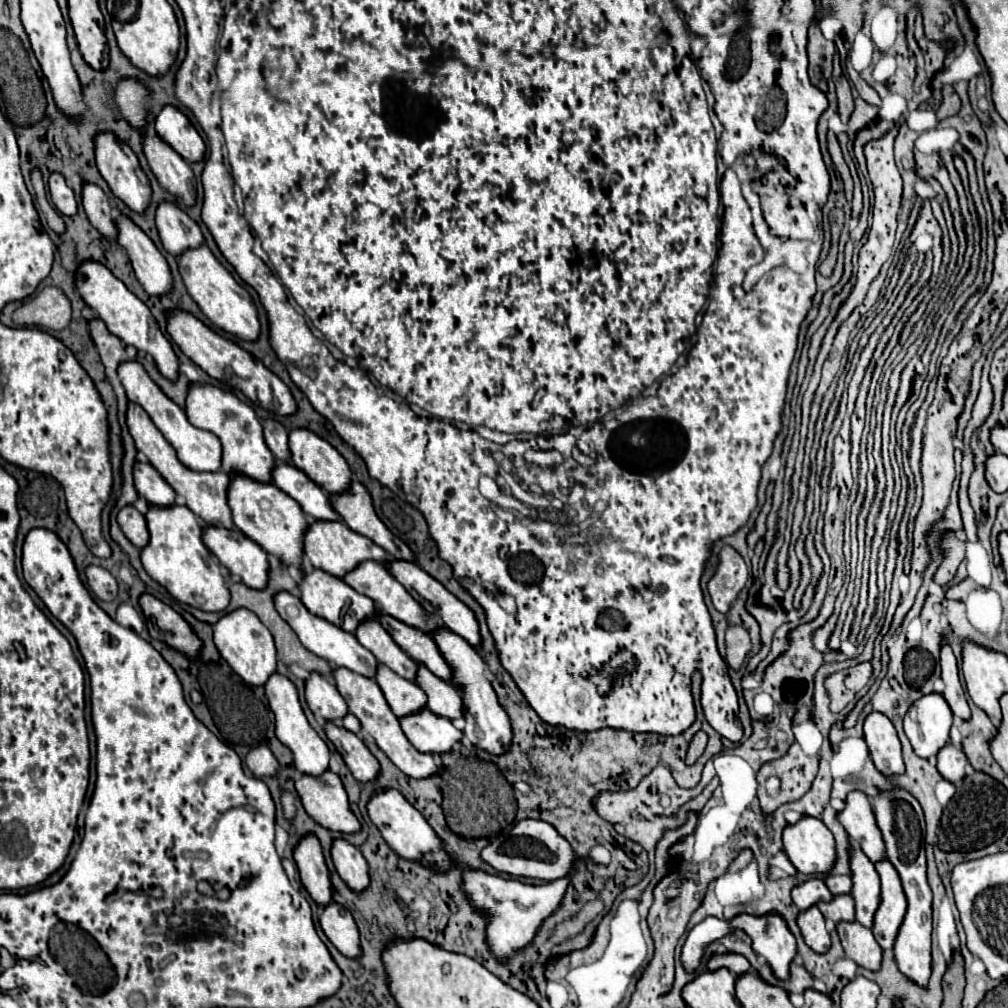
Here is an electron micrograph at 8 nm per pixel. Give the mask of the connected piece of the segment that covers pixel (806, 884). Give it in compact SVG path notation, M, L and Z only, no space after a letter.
M811 877L809 881L803 881L801 885L797 885L791 893L793 897L793 903L801 909L801 911L807 911L809 907L817 905L819 901L831 901L833 899L833 893L827 889L825 881L823 879L817 879L817 877Z

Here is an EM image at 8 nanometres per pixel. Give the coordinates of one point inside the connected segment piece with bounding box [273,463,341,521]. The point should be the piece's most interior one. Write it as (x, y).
(295, 483)

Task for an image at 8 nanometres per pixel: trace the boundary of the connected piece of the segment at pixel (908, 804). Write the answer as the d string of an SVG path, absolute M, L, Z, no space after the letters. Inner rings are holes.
M903 789L883 791L881 795L871 797L871 805L875 809L877 825L883 833L889 861L897 869L903 883L903 891L909 901L907 915L899 929L895 949L893 949L895 959L899 971L909 981L913 981L919 987L927 987L927 981L931 977L931 889L925 873L927 865L925 865L925 841L923 841L923 831L925 831L923 809L919 801Z

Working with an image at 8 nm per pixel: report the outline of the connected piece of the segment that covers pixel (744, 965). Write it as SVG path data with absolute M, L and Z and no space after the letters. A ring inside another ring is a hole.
M725 953L725 955L713 955L709 961L707 961L707 969L709 971L715 971L715 969L729 969L731 973L735 975L743 975L751 969L751 963L743 957L743 955L735 955L735 953Z

